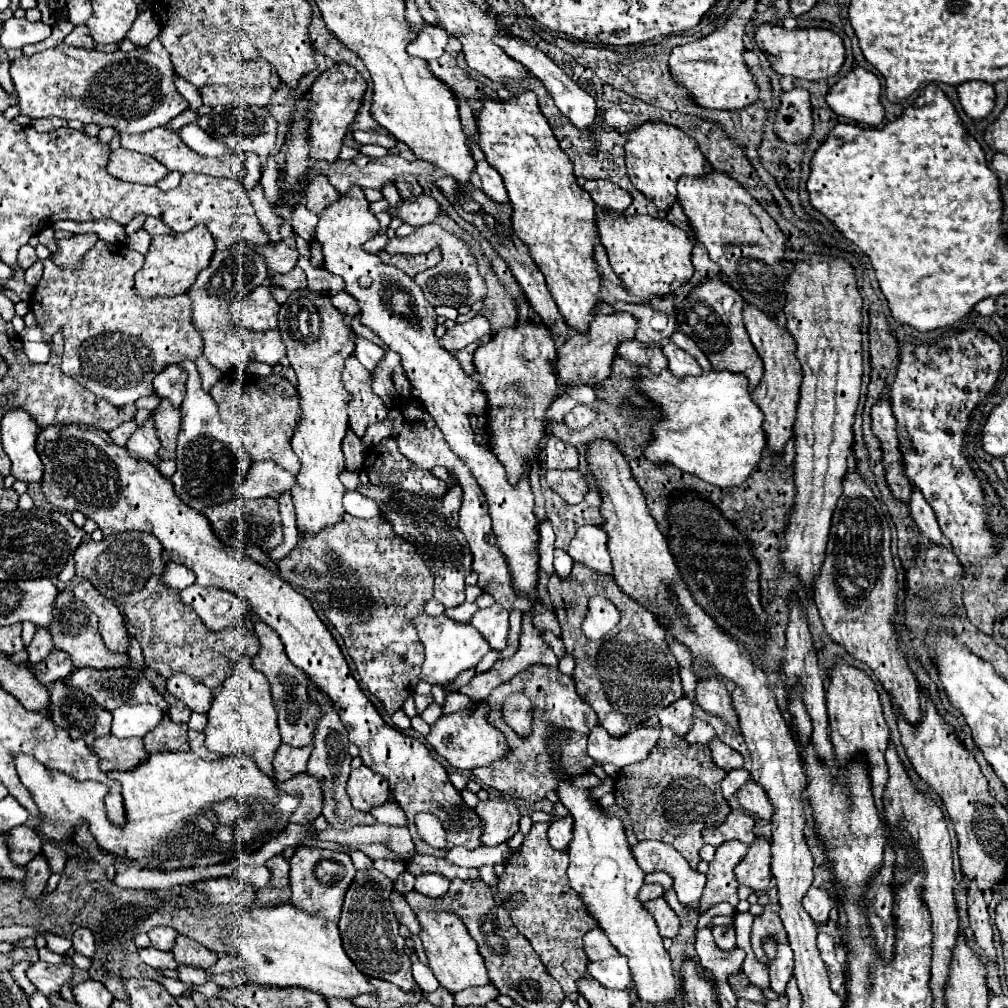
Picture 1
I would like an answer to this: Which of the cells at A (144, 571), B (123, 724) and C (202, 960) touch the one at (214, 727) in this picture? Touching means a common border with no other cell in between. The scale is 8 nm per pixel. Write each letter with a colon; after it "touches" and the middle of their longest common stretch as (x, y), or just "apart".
A: touches (231, 670)
B: apart
C: apart

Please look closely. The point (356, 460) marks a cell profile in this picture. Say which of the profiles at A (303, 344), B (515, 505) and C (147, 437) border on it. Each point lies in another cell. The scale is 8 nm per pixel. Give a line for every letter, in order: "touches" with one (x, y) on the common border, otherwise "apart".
A: touches (341, 449)
B: apart
C: apart

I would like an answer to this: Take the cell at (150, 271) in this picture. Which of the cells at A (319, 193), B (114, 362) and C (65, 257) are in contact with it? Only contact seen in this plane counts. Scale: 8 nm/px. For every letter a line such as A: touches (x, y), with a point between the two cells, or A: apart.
A: apart
B: touches (154, 297)
C: apart

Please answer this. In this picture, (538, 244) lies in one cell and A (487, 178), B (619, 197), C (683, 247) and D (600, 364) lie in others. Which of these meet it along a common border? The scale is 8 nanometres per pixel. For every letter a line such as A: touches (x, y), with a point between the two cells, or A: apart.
A: touches (501, 177)
B: touches (589, 195)
C: touches (597, 229)
D: touches (587, 327)

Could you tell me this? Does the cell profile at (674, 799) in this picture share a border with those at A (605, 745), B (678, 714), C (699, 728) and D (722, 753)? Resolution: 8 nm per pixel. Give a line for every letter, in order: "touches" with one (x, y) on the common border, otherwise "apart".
A: touches (647, 754)
B: touches (673, 731)
C: touches (693, 743)
D: touches (713, 761)

